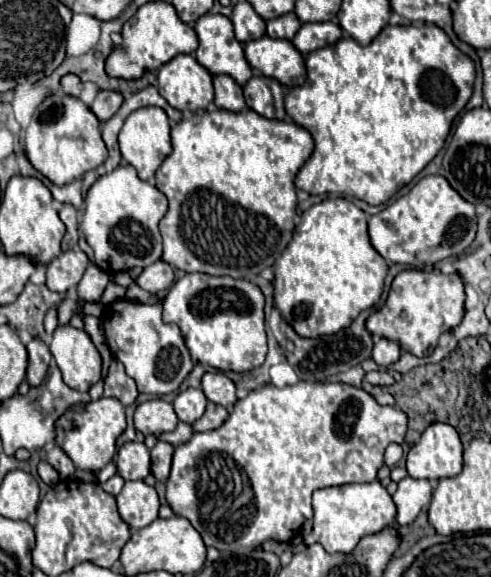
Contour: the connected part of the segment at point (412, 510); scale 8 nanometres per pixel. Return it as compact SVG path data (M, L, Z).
M413 477L401 479L393 495L393 501L397 505L397 523L399 525L413 523L423 505L431 501L431 493L433 487L427 479L413 479Z

